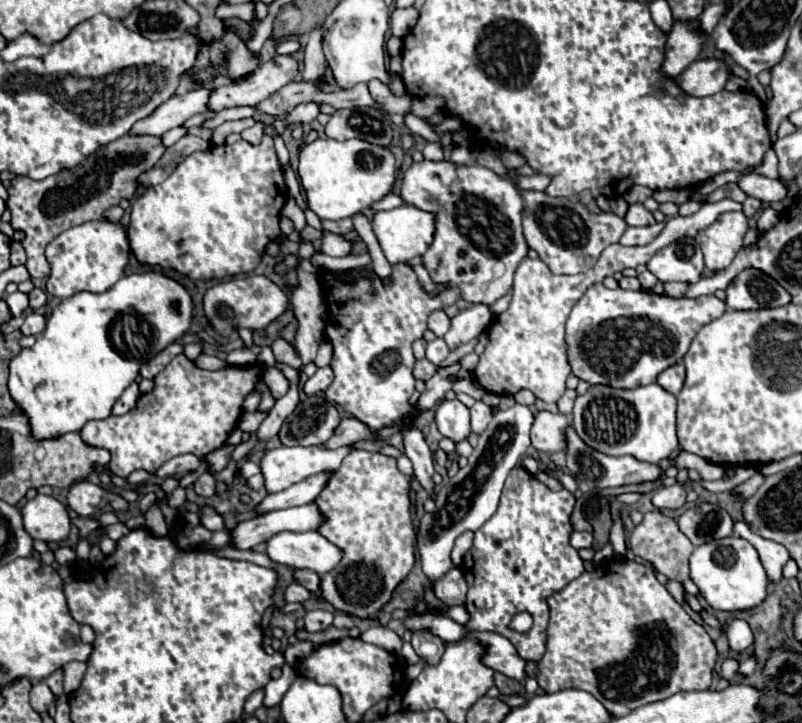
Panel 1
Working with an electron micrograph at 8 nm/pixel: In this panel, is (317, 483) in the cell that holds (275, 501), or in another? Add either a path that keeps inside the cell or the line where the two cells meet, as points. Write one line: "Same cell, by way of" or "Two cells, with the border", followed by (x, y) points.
Same cell, by way of (316, 484)

